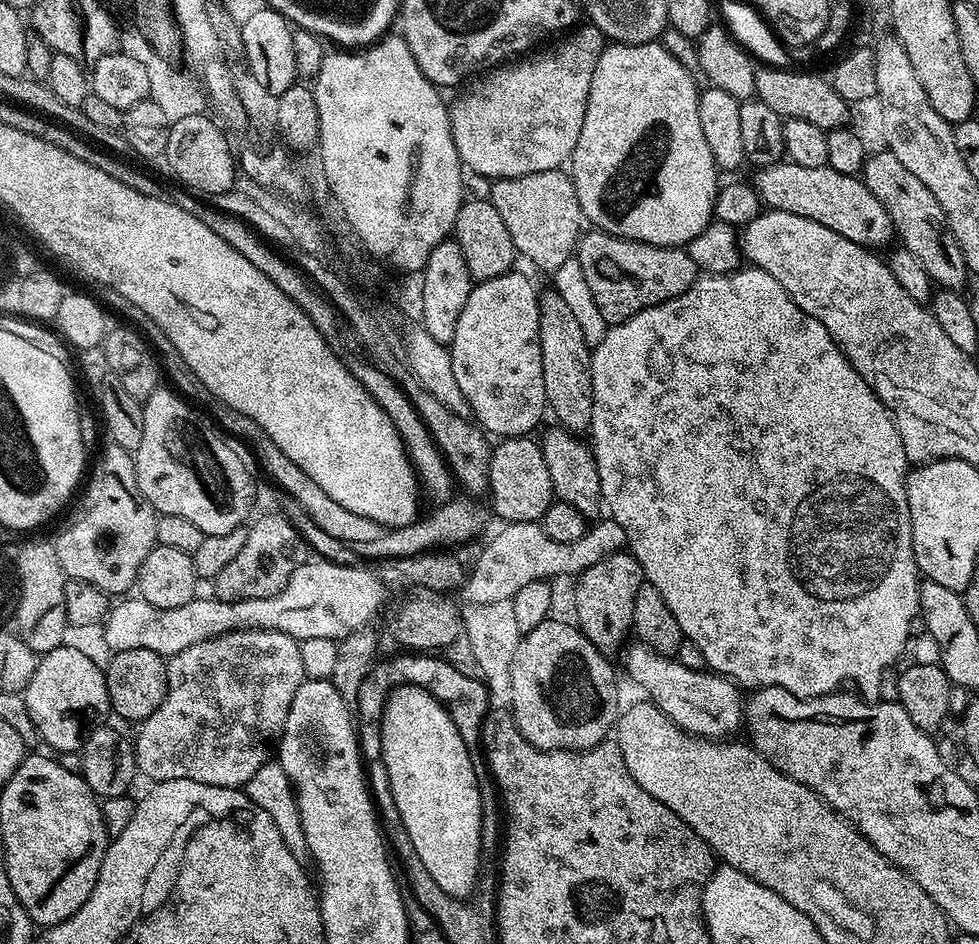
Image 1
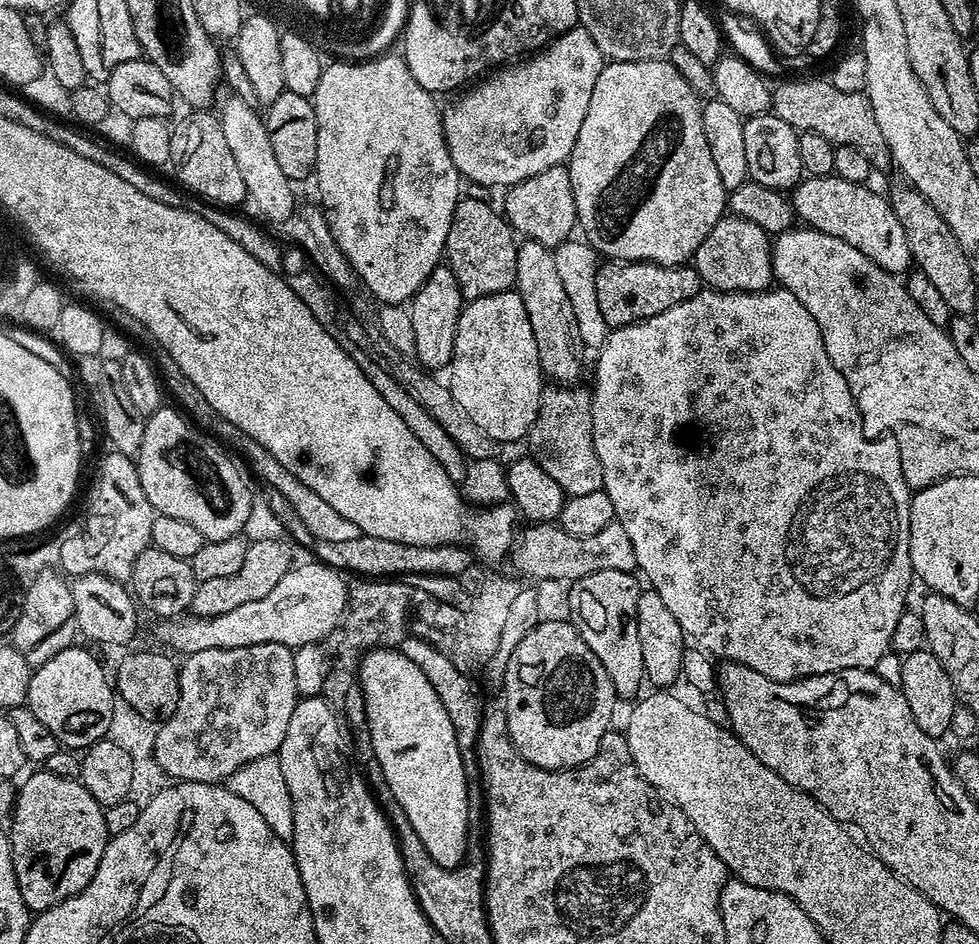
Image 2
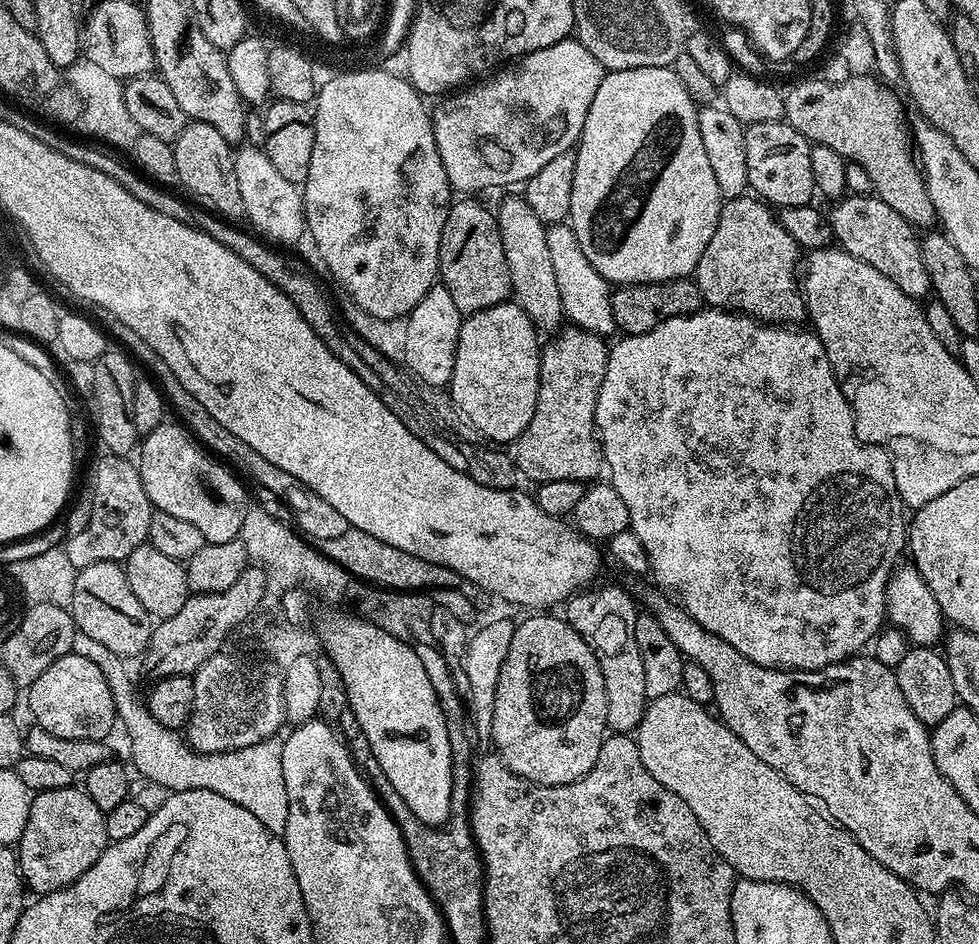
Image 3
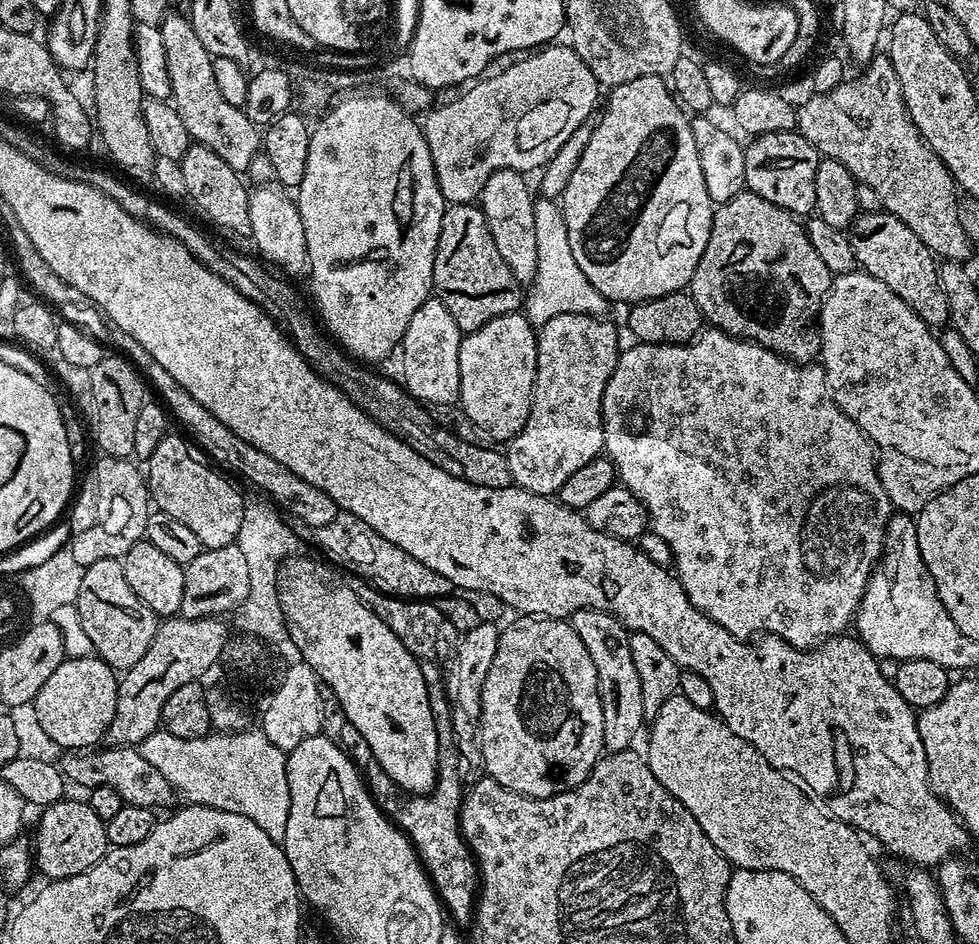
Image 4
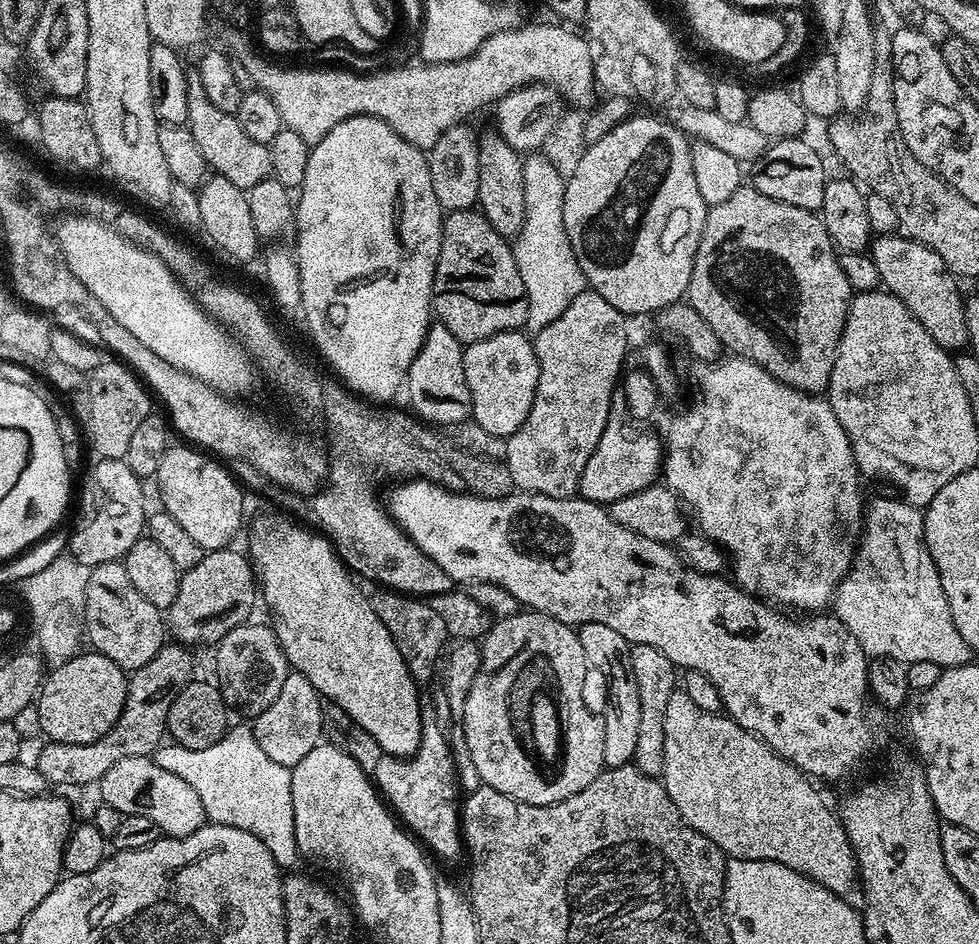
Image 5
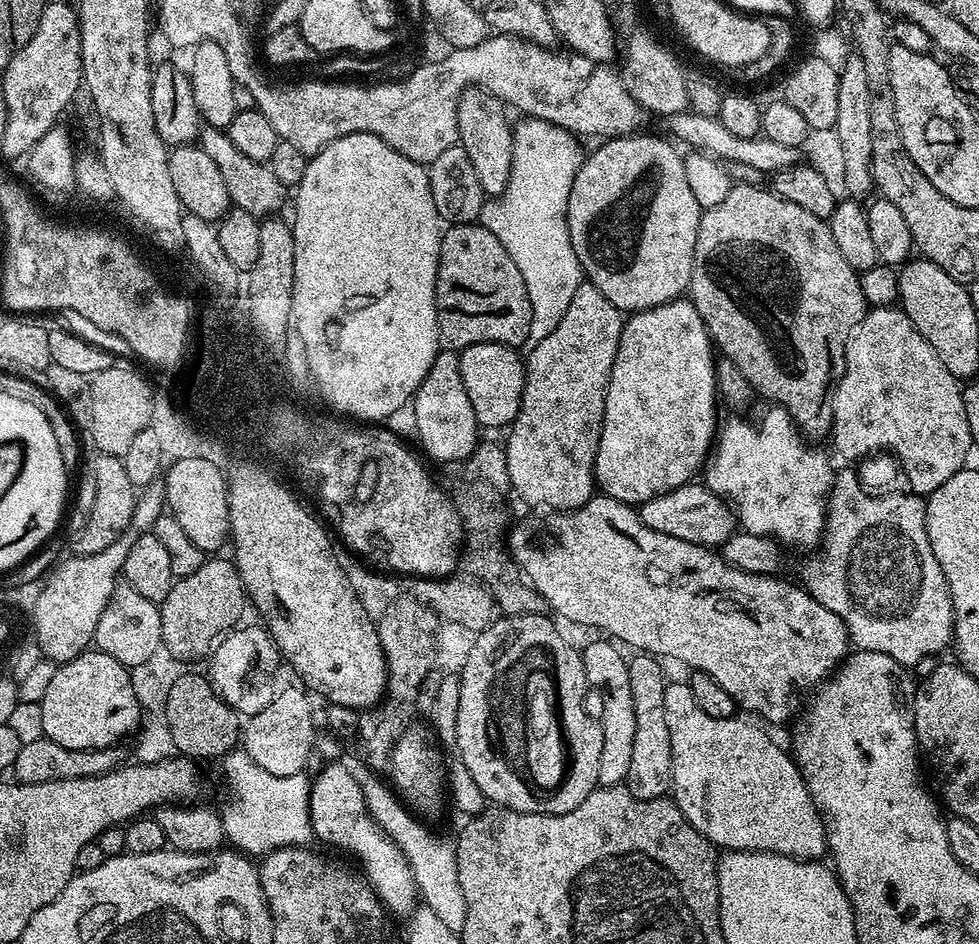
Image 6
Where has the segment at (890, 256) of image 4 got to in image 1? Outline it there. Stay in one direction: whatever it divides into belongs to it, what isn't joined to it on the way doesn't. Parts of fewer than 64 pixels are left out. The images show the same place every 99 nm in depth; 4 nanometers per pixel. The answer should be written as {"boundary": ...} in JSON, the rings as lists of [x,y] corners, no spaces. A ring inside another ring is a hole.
{"boundary":[[[791,162],[771,164],[755,174],[755,190],[769,209],[822,222],[822,226],[830,226],[834,234],[842,234],[842,238],[850,238],[850,242],[869,250],[887,249],[893,243],[894,229],[890,214],[886,214],[886,206],[874,198],[860,176],[838,174],[838,170],[829,167],[807,168]]]}

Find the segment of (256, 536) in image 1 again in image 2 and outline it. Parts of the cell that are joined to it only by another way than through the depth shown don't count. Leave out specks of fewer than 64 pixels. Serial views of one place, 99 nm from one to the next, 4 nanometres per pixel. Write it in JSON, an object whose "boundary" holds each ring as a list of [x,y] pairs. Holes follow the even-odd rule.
{"boundary":[[[279,538],[249,543],[246,559],[235,574],[229,574],[226,578],[206,578],[197,583],[191,611],[197,616],[217,616],[226,614],[226,610],[234,610],[234,606],[266,598],[266,594],[270,594],[270,590],[274,590],[274,586],[282,582],[282,578],[294,564],[294,559],[292,560],[283,542],[284,540]]]}

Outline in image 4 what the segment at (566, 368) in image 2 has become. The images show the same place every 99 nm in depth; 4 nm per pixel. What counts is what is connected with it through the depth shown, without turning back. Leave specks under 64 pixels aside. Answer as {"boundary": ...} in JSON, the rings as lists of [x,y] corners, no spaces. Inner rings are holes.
{"boundary":[[[503,168],[490,174],[480,191],[478,206],[484,212],[486,226],[490,226],[490,234],[494,234],[498,254],[502,254],[506,266],[510,266],[510,274],[514,274],[522,286],[528,286],[538,266],[538,238],[534,234],[534,192],[532,196],[522,173],[514,168]]]}

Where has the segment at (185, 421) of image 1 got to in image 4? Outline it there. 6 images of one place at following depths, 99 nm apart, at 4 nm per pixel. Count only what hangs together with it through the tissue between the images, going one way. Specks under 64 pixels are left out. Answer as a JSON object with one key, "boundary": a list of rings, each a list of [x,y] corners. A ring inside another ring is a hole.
{"boundary":[[[170,434],[162,438],[146,462],[146,483],[151,503],[159,511],[170,514],[170,518],[183,522],[204,548],[235,544],[245,497],[240,496],[239,490],[222,473],[215,472],[211,463],[203,464],[192,453],[193,445],[180,436]]]}

